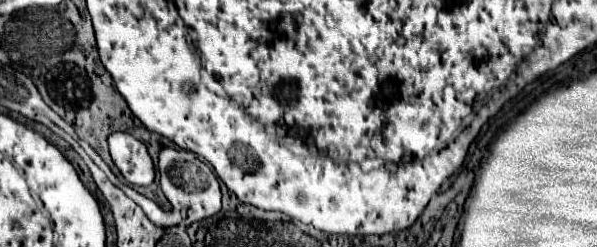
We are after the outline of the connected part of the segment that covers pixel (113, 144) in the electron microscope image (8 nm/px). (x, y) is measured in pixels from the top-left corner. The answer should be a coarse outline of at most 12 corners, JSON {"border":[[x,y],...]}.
{"border":[[125,132],[109,136],[109,150],[123,178],[149,186],[153,160],[143,142]]}

